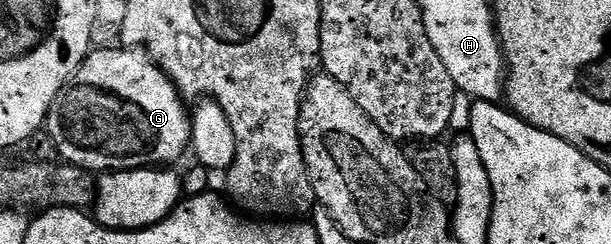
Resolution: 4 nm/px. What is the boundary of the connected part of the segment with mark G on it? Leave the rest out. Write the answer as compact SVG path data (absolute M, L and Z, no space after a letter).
M109 47L106 49L93 48L88 56L84 58L84 62L78 67L78 71L70 78L66 84L60 88L60 93L54 99L54 103L48 112L46 122L46 133L52 136L52 141L56 144L56 149L61 153L63 160L70 165L79 165L81 169L89 171L119 171L121 169L146 169L149 167L168 167L171 161L179 159L183 153L189 152L192 143L192 118L189 110L184 110L186 104L185 98L182 96L175 83L168 78L167 73L160 70L159 65L153 61L151 55L145 53L139 47Z

